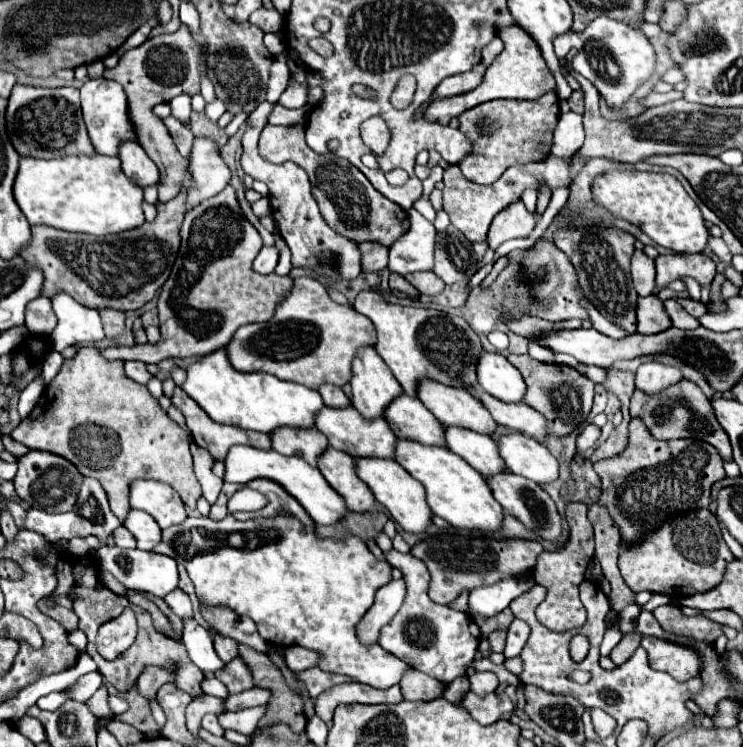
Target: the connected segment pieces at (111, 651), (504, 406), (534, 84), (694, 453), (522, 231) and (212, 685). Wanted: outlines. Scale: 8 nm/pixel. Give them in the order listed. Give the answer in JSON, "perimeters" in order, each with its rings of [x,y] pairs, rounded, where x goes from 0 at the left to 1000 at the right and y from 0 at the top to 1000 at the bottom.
{"perimeters":[[[[171,815],[163,821],[163,826],[155,826],[133,839],[128,853],[131,874],[139,882],[149,885],[182,858],[182,850],[184,850],[184,831],[179,818]]],[[[637,518],[637,521],[629,521],[637,531],[642,531],[645,537],[650,537],[650,542],[658,548],[658,553],[664,556],[666,566],[674,566],[690,577],[699,577],[699,580],[707,580],[707,582],[715,582],[720,585],[723,590],[734,585],[736,580],[736,566],[734,566],[734,558],[728,553],[723,553],[720,548],[715,548],[709,539],[699,537],[699,539],[680,539],[680,537],[672,537],[666,531],[661,531],[658,526]]],[[[690,33],[677,37],[672,40],[670,47],[680,55],[680,66],[655,90],[650,111],[637,122],[610,127],[602,133],[588,133],[575,146],[575,157],[580,162],[591,162],[596,167],[604,167],[607,157],[618,157],[623,149],[637,146],[639,141],[647,141],[661,133],[725,133],[731,124],[747,122],[747,108],[731,82],[731,74],[725,71],[725,60],[720,60],[720,55],[715,55],[715,50],[709,50],[709,44],[701,36]]],[[[857,558],[847,566],[847,598],[830,612],[803,617],[798,628],[812,647],[812,663],[806,673],[820,679],[825,697],[836,708],[836,722],[844,727],[860,724],[868,714],[879,711],[876,705],[892,700],[906,687],[954,679],[957,649],[976,639],[973,617],[968,609],[949,609],[949,601],[930,601],[930,596],[900,596],[900,590],[887,590],[873,580],[873,574],[865,572],[865,564]]],[[[693,269],[693,274],[685,274],[682,280],[672,282],[672,290],[661,299],[655,325],[661,333],[669,333],[677,323],[693,320],[693,317],[709,317],[720,304],[720,290],[707,280],[704,269]]],[[[276,906],[271,912],[271,922],[273,922],[273,928],[289,930],[289,933],[297,933],[297,936],[303,936],[308,930],[306,928],[306,920],[295,909],[289,909],[289,906]]]]}

